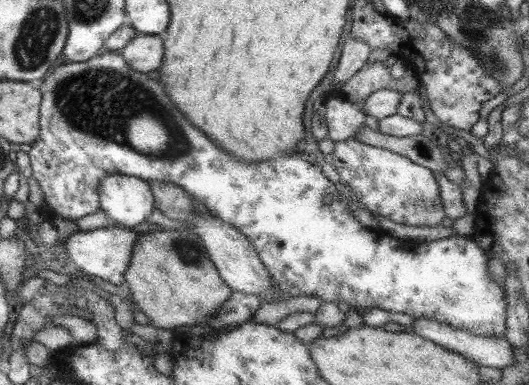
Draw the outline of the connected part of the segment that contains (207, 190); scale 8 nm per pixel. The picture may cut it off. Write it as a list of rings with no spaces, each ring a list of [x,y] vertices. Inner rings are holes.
[[[101,51],[95,56],[90,57],[86,61],[79,61],[76,63],[70,63],[68,61],[61,63],[51,73],[45,74],[41,80],[38,90],[41,93],[42,101],[40,101],[40,115],[39,115],[39,132],[38,137],[30,144],[30,149],[27,151],[29,156],[29,162],[31,165],[31,176],[38,182],[39,188],[43,193],[42,207],[39,208],[39,212],[49,220],[49,217],[56,216],[64,220],[74,223],[76,219],[80,219],[85,215],[90,215],[98,212],[99,210],[99,195],[97,192],[97,185],[101,179],[104,179],[107,175],[120,174],[126,176],[134,176],[148,181],[162,181],[166,183],[172,183],[181,187],[189,196],[194,197],[198,203],[202,203],[212,216],[218,218],[218,220],[231,225],[234,229],[237,229],[247,240],[253,245],[253,249],[256,250],[257,256],[265,268],[268,270],[269,276],[275,283],[275,288],[281,293],[288,296],[310,296],[321,299],[322,302],[334,302],[337,303],[339,299],[344,300],[350,308],[359,312],[361,309],[376,308],[384,311],[391,311],[394,313],[408,315],[411,318],[426,318],[438,321],[450,325],[456,329],[463,329],[468,333],[474,335],[489,335],[490,337],[503,337],[504,334],[504,319],[505,309],[507,301],[505,298],[503,284],[498,284],[488,276],[486,270],[487,257],[485,253],[478,247],[478,244],[473,240],[472,235],[459,236],[454,235],[447,237],[446,239],[429,241],[425,244],[418,245],[418,248],[414,247],[408,249],[408,247],[396,246],[393,239],[384,235],[377,229],[370,229],[362,227],[354,217],[352,211],[346,209],[344,205],[339,203],[336,196],[336,188],[334,184],[321,172],[321,169],[316,164],[310,164],[298,156],[297,153],[292,152],[287,156],[280,156],[277,158],[268,159],[268,161],[244,163],[244,161],[238,161],[230,155],[226,155],[224,151],[218,149],[218,145],[200,133],[200,129],[192,127],[182,113],[176,111],[176,107],[172,105],[172,101],[168,101],[164,93],[164,89],[152,81],[152,79],[146,79],[146,73],[138,73],[130,65],[126,65],[126,60],[120,55],[119,52]],[[142,109],[150,109],[150,111],[156,111],[162,115],[164,119],[164,125],[168,125],[168,133],[176,133],[176,141],[184,141],[184,149],[180,149],[180,153],[176,153],[176,149],[172,149],[172,153],[164,153],[164,157],[161,155],[142,155],[136,153],[133,149],[124,143],[124,135],[122,135],[122,127],[124,127],[124,121],[142,111]]]

